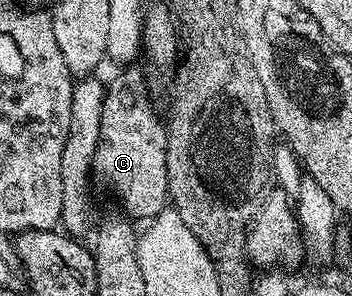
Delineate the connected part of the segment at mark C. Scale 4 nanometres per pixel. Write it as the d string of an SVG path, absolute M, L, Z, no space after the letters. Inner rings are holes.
M135 68L119 69L106 86L104 113L100 116L100 140L92 174L122 201L131 219L153 220L168 206L168 168L166 167L166 126L154 111L150 86Z

